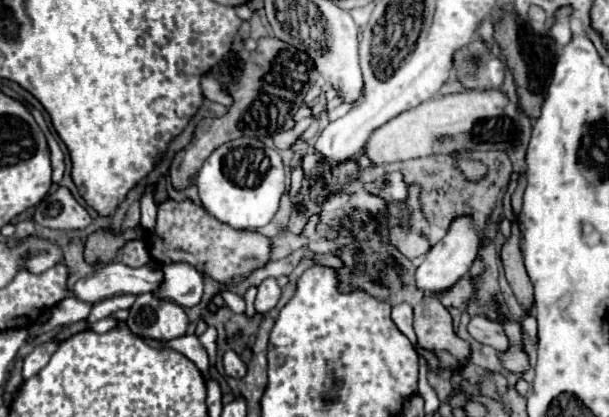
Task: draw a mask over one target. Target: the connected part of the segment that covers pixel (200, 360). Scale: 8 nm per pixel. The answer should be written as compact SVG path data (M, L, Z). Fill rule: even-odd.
M185 335L185 337L179 337L179 339L171 339L171 341L167 341L167 347L183 353L187 359L191 359L197 365L197 369L205 375L205 379L209 377L209 371L207 371L209 357L207 357L205 349L201 347L201 343L195 339L195 335Z

